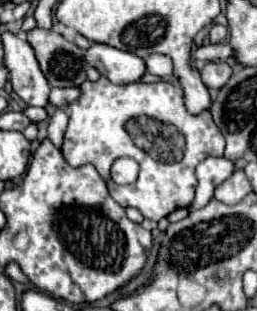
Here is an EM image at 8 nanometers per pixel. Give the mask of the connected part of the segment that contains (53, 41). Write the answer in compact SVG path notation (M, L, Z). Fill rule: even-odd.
M35 27L35 29L27 31L27 41L35 51L35 57L39 61L41 71L45 73L47 81L53 87L75 87L75 85L81 85L87 79L87 73L85 73L85 67L83 67L83 63L85 63L83 49L79 49L75 43L67 41L61 33L53 31L53 29Z

